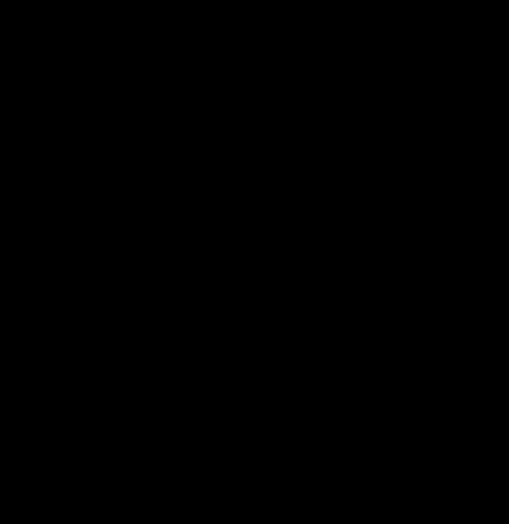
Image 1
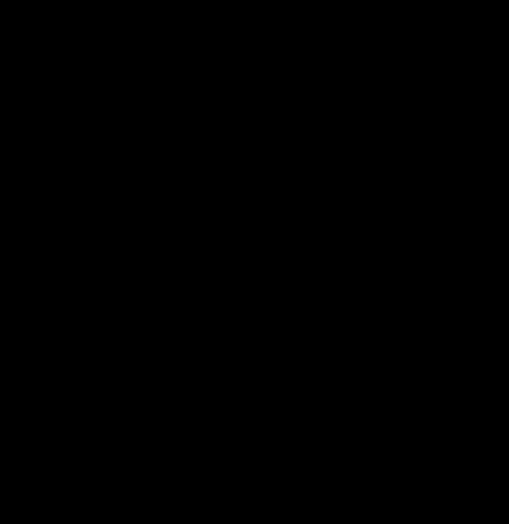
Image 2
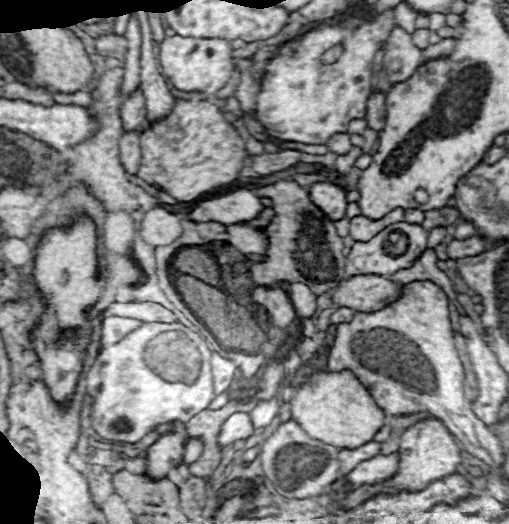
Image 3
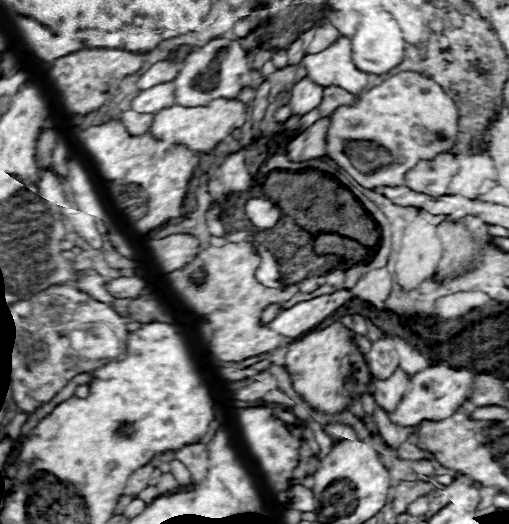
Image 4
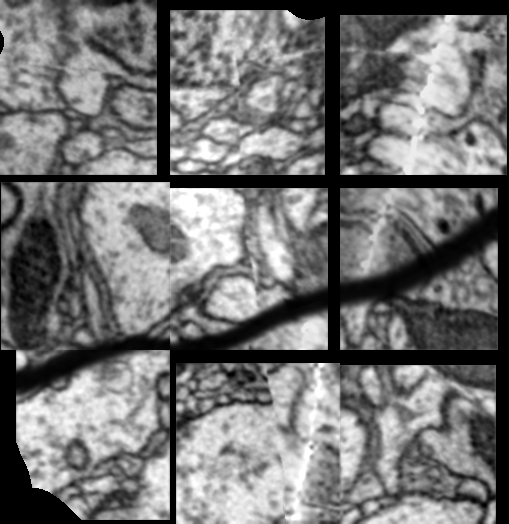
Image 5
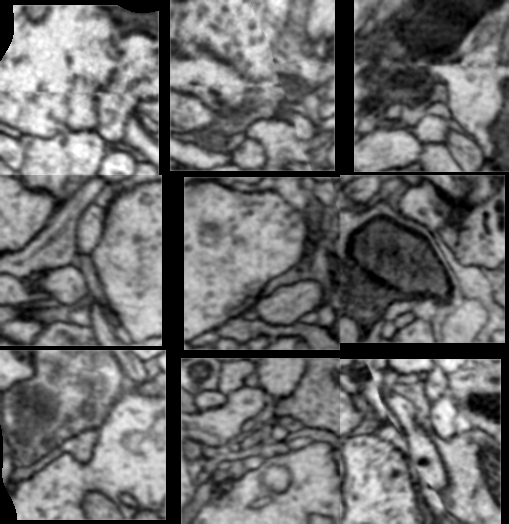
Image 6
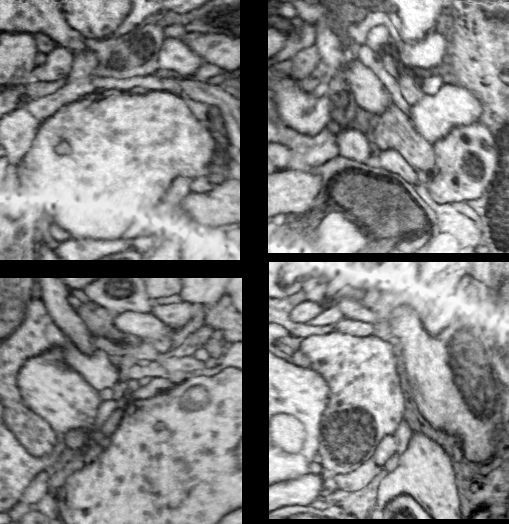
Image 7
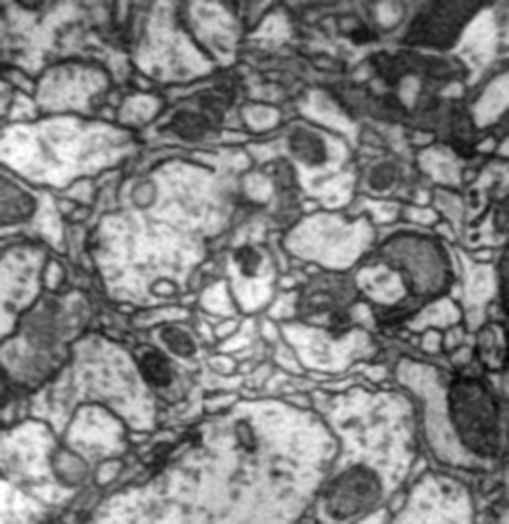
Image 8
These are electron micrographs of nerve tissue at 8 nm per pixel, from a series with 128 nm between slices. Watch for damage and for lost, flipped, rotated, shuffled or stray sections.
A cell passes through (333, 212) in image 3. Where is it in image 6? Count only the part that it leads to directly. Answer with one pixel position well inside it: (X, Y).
(280, 370)

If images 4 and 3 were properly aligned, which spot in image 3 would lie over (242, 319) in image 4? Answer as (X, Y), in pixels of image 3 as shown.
(280, 219)

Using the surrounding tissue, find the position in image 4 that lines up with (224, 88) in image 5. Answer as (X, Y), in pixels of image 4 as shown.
(172, 29)

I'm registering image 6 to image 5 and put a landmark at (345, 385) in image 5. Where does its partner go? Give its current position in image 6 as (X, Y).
(384, 475)

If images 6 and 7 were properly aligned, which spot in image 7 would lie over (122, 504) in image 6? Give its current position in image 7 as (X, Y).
(57, 434)

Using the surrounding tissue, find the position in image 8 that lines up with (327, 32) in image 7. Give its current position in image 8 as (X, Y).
(366, 104)

